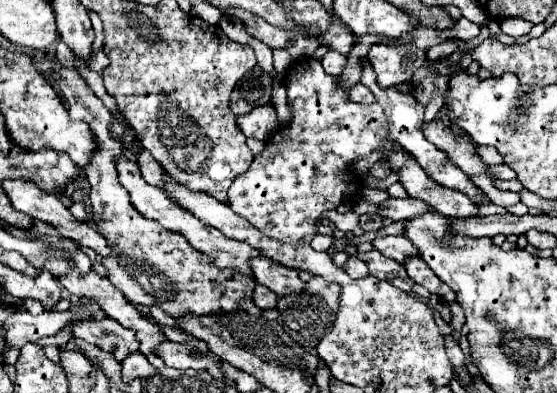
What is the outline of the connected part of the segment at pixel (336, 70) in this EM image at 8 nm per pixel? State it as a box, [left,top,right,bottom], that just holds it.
[320,50,346,76]

